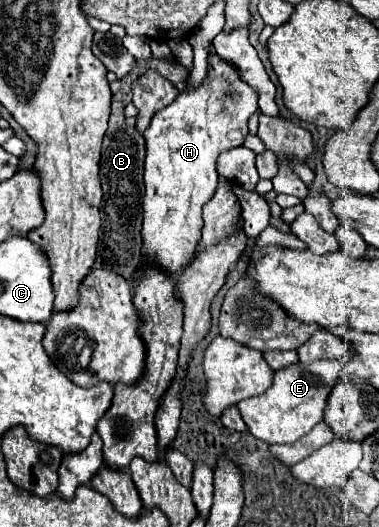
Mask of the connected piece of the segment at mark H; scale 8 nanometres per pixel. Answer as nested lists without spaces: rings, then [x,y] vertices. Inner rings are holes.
[[[217,53],[207,57],[207,77],[199,87],[189,85],[189,77],[183,81],[183,89],[179,89],[173,103],[157,111],[151,119],[151,125],[143,133],[147,143],[145,157],[145,201],[143,201],[143,259],[153,261],[163,267],[167,273],[175,275],[181,265],[185,265],[185,257],[193,253],[197,241],[201,239],[201,207],[213,197],[217,189],[217,159],[221,153],[243,145],[247,137],[247,121],[253,113],[259,111],[259,93],[241,79],[241,69],[233,63],[221,59]]]

